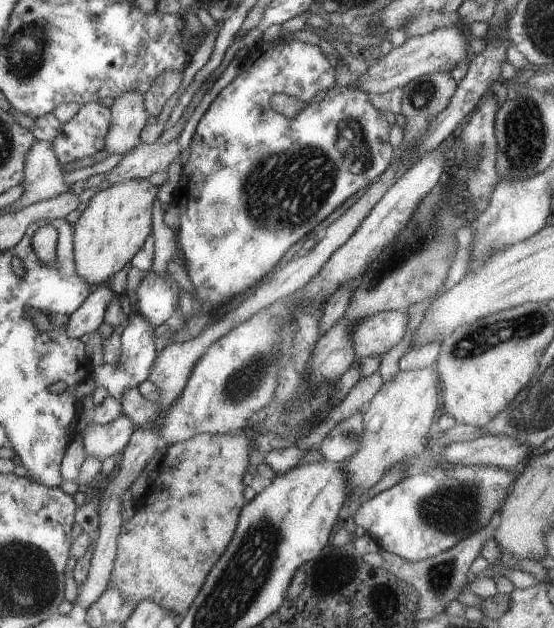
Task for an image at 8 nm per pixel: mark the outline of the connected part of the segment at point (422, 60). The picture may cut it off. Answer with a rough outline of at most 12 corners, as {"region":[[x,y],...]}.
{"region":[[462,20],[392,48],[350,86],[368,95],[451,72],[473,38]]}

